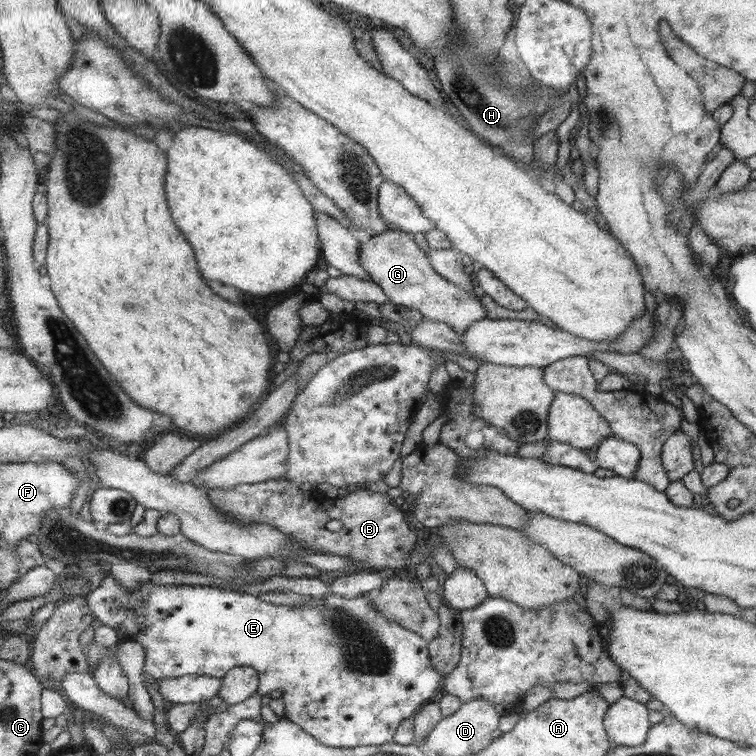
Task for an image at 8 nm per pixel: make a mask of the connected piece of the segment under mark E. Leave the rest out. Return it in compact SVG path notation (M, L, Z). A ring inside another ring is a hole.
M109 575L94 592L87 596L89 608L95 614L96 624L104 624L115 628L121 628L124 632L125 640L137 641L145 649L143 671L150 675L155 682L161 682L163 678L179 678L185 675L200 675L210 678L219 678L225 676L229 670L235 666L249 666L256 671L259 679L259 685L256 692L260 695L266 695L271 690L281 692L281 700L284 706L284 717L292 723L296 723L307 734L312 735L317 742L334 749L352 749L357 746L379 746L392 740L396 730L400 726L401 720L406 720L425 702L433 696L437 684L439 684L439 674L436 668L433 668L430 656L427 656L425 640L416 633L416 631L405 630L400 624L393 622L382 615L372 606L372 595L367 594L359 598L341 598L340 595L327 594L321 597L319 604L301 604L301 606L273 606L271 603L265 603L255 596L240 594L237 592L227 592L222 588L205 585L155 585L150 580L147 584L129 593L122 586L117 586L117 581Z

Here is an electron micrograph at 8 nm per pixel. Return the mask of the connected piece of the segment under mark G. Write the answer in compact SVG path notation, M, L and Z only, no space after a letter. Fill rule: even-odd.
M389 227L384 233L370 237L359 246L359 263L384 292L387 301L412 309L429 321L445 323L453 332L463 334L474 322L486 317L478 297L441 278L433 270L428 255L417 247L412 234Z

